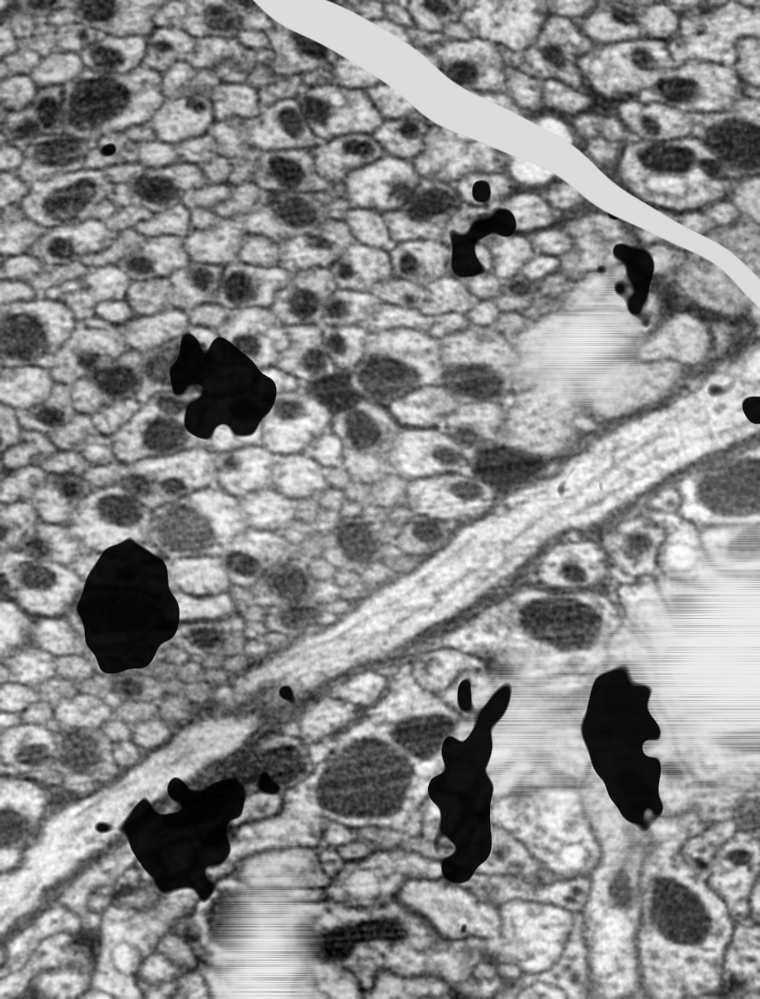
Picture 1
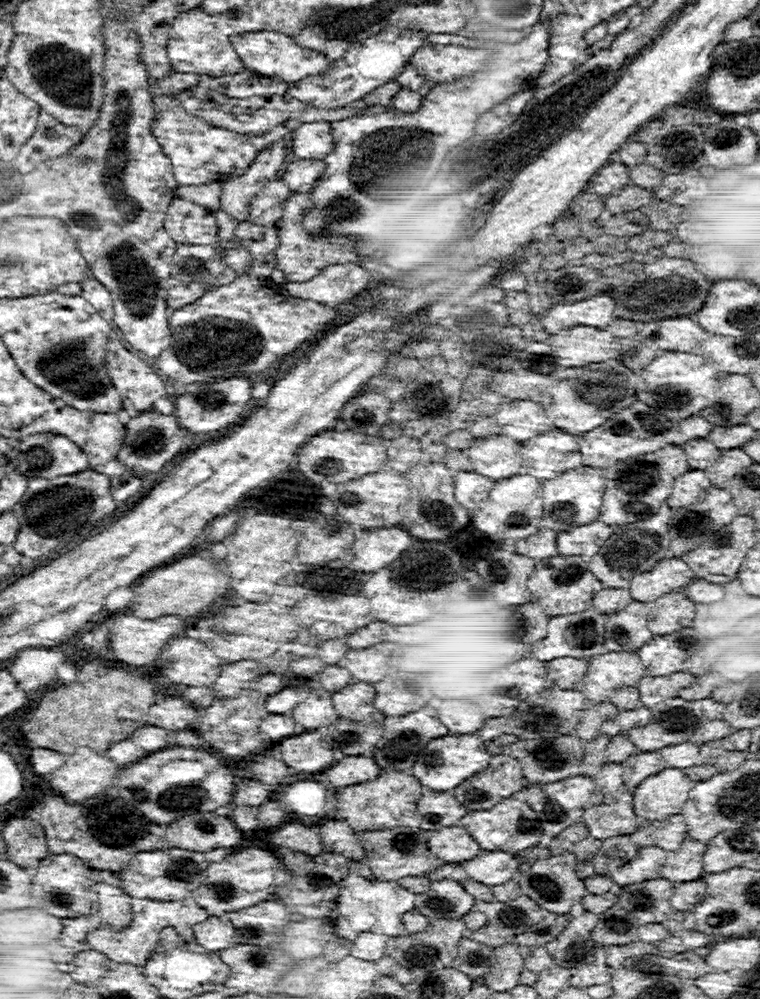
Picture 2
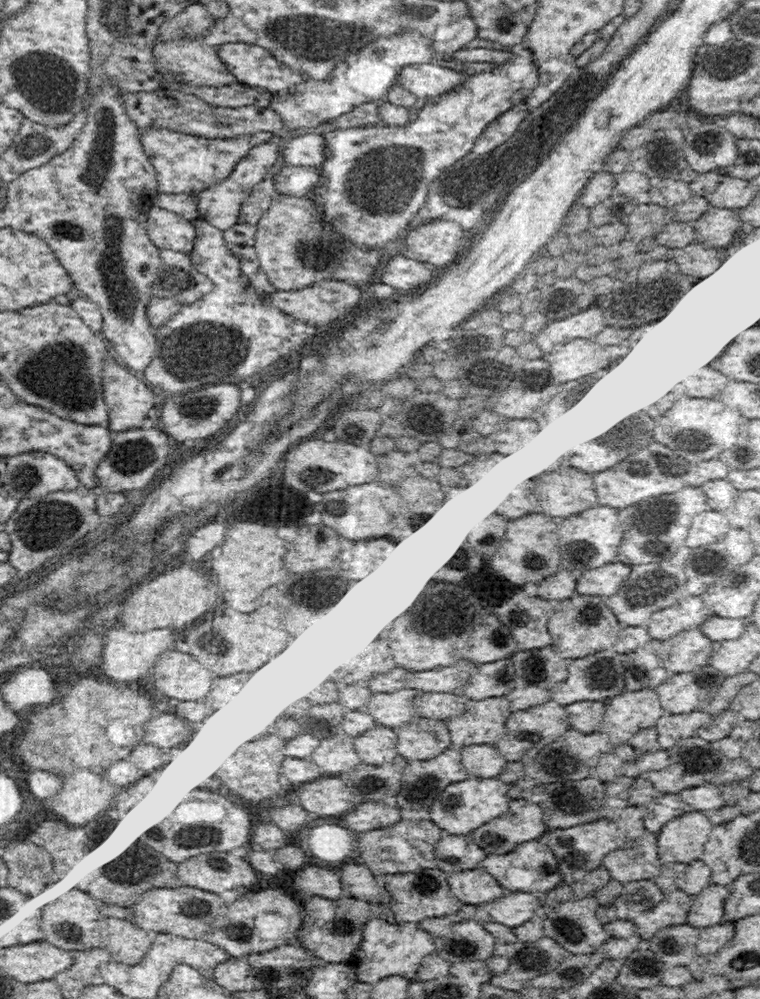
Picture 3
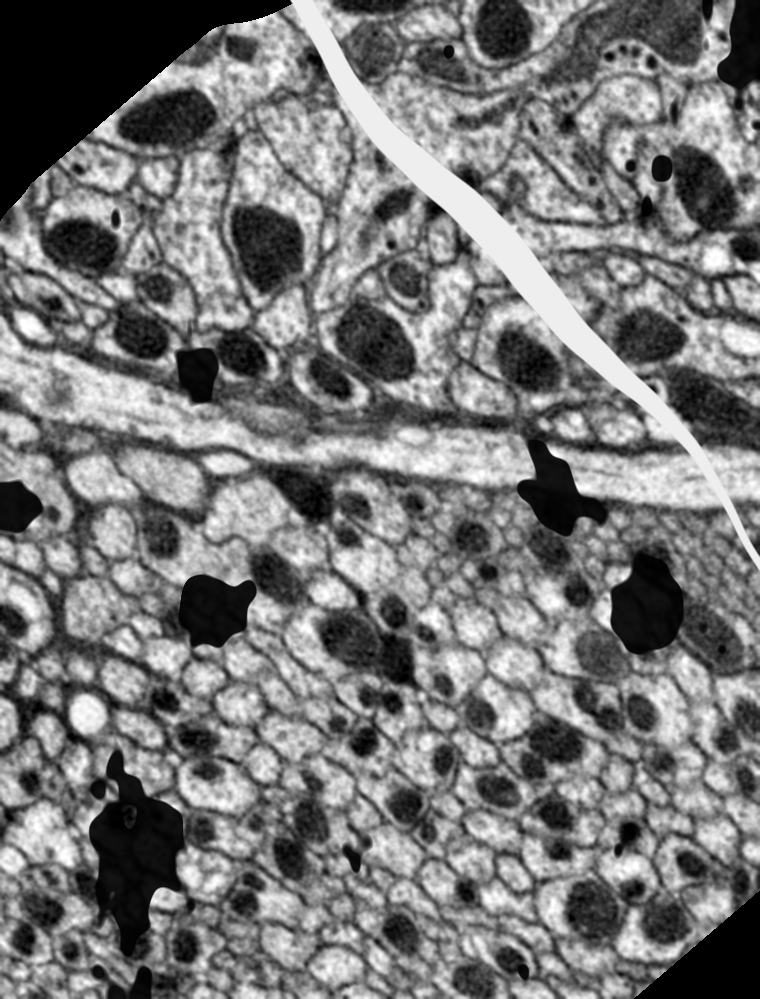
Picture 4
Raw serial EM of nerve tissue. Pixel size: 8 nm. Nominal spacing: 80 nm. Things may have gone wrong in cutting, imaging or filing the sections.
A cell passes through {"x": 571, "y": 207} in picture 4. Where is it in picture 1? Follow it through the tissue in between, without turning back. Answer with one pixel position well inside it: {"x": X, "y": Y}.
{"x": 549, "y": 820}

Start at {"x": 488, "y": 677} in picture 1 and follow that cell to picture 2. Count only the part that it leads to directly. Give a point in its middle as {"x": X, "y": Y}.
{"x": 301, "y": 256}

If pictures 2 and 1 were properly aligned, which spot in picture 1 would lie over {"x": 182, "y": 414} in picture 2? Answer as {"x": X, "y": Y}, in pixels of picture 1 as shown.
{"x": 602, "y": 563}

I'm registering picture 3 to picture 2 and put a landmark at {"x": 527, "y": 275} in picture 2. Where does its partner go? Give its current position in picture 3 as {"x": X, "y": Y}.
{"x": 523, "y": 294}

